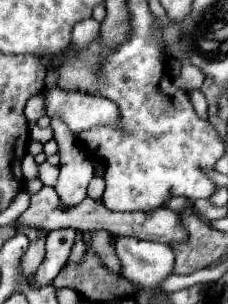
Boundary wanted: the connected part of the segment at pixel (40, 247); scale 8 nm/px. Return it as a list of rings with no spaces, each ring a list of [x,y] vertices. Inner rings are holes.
[[[45,235],[29,243],[29,249],[25,251],[19,265],[21,273],[26,277],[36,273],[37,267],[43,263],[43,257],[45,257]]]

